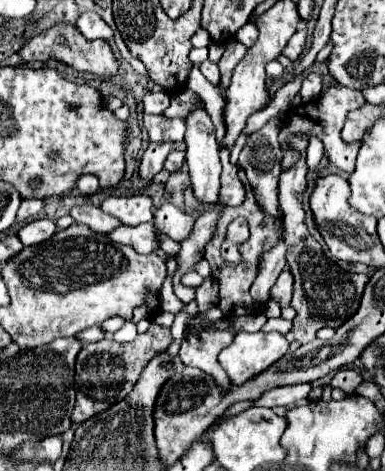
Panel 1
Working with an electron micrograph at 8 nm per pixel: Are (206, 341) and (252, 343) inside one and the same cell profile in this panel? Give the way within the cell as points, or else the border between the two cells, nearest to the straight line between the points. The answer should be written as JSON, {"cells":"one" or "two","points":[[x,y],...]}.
{"cells":"two","points":[[231,385],[230,379],[228,378],[226,371],[220,366],[220,363],[218,362],[218,356],[227,345],[230,345],[234,341],[236,334]]}

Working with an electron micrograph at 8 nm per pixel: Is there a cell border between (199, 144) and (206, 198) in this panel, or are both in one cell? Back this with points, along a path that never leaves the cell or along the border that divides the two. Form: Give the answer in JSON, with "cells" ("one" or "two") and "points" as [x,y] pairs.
{"cells":"one","points":[[214,176]]}

